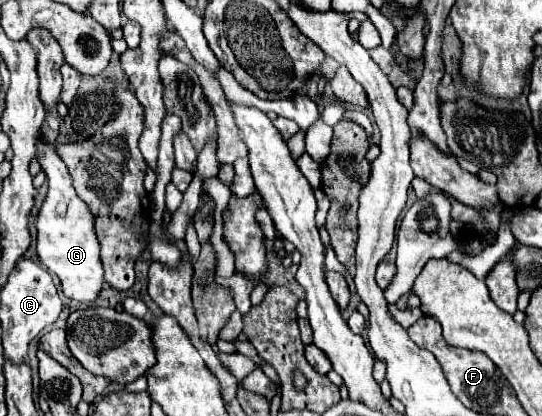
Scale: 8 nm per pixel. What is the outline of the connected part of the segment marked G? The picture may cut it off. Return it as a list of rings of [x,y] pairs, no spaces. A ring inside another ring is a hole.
[[[42,142],[38,162],[42,164],[42,170],[48,178],[48,196],[36,218],[40,262],[60,278],[64,296],[84,304],[94,302],[104,288],[104,268],[100,260],[100,242],[96,238],[92,212],[78,198],[65,164],[52,148],[46,148]],[[64,174],[68,174],[68,178],[64,178]]]

